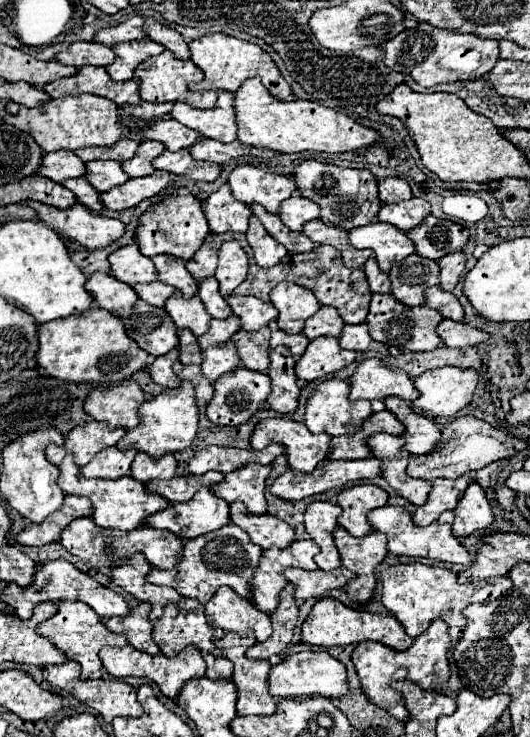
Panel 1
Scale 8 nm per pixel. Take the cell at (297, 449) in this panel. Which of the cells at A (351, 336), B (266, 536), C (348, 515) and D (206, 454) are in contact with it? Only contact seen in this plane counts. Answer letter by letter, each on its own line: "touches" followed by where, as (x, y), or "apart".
A: apart
B: apart
C: apart
D: touches (268, 445)

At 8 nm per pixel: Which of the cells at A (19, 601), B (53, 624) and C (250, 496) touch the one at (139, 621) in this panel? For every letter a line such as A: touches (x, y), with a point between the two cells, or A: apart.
A: touches (119, 616)
B: touches (116, 632)
C: apart

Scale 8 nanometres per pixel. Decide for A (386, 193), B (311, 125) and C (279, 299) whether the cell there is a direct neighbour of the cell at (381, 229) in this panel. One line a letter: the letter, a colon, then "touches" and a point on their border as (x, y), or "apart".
A: apart
B: apart
C: apart

